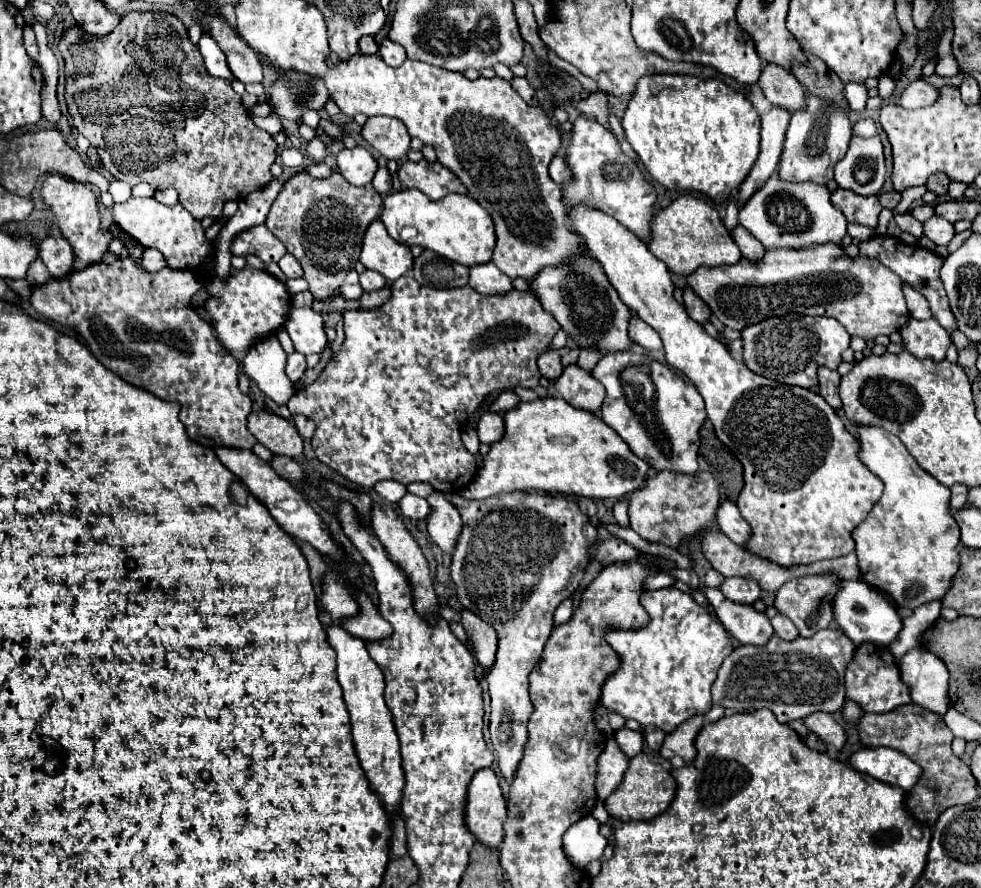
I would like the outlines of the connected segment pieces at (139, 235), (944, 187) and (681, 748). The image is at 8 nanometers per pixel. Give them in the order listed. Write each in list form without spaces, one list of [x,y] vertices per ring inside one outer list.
[[[130,197],[126,203],[116,203],[112,207],[114,223],[128,233],[132,239],[136,239],[144,247],[158,249],[172,269],[190,269],[198,271],[198,265],[204,257],[212,253],[212,243],[204,237],[204,229],[198,219],[194,219],[180,203],[168,207],[158,203],[154,197],[150,199],[136,199]]]
[[[934,173],[934,175],[928,179],[926,187],[928,187],[930,191],[934,191],[936,195],[946,195],[946,191],[948,191],[948,183],[950,183],[948,175],[944,175],[944,173]]]
[[[696,715],[690,717],[688,721],[684,721],[684,725],[678,725],[672,733],[666,735],[664,745],[660,747],[660,755],[666,759],[672,757],[682,757],[686,763],[692,763],[696,757],[696,747],[694,747],[694,739],[696,733],[700,731],[700,727],[704,725],[704,717]]]

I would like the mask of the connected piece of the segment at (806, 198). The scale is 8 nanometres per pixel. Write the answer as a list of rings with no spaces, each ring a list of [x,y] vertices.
[[[774,173],[740,209],[740,225],[746,227],[764,249],[808,249],[812,245],[842,245],[846,235],[846,217],[832,207],[830,191],[824,185],[786,183]]]

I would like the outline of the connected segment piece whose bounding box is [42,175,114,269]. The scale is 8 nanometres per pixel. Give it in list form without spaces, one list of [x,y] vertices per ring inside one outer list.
[[[50,175],[44,181],[42,197],[44,197],[44,203],[48,205],[48,209],[54,211],[54,221],[56,221],[58,229],[62,231],[62,237],[68,239],[70,245],[74,247],[74,253],[76,253],[74,269],[84,269],[92,263],[102,261],[102,255],[114,237],[110,231],[102,233],[102,229],[100,229],[100,213],[98,213],[98,205],[96,205],[96,195],[90,191],[90,187],[84,183],[72,181],[68,177]]]

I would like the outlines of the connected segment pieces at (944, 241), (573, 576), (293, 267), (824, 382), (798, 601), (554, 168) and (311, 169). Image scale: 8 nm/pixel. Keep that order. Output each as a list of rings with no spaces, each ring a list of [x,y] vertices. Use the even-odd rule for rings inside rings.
[[[932,215],[928,221],[924,221],[924,235],[934,241],[936,245],[948,245],[954,237],[954,227],[950,221],[944,221],[938,215]]]
[[[502,493],[484,501],[466,501],[458,495],[448,495],[448,501],[456,505],[462,515],[462,535],[452,555],[452,581],[456,583],[456,593],[460,603],[488,621],[498,633],[498,653],[496,663],[488,673],[488,689],[492,697],[490,711],[490,739],[498,755],[498,765],[508,781],[522,759],[522,749],[528,739],[526,723],[532,713],[532,703],[528,695],[528,675],[542,657],[542,649],[552,633],[552,613],[560,601],[570,597],[578,587],[586,565],[590,561],[588,547],[596,541],[598,531],[584,515],[582,533],[582,511],[576,501],[562,495],[546,493]]]
[[[284,255],[282,259],[280,259],[280,269],[284,271],[284,275],[288,277],[288,279],[296,279],[296,277],[304,277],[304,273],[302,273],[302,267],[300,267],[300,263],[296,261],[296,257],[292,257],[292,255]]]
[[[822,367],[818,371],[818,377],[820,377],[820,395],[828,401],[828,405],[832,405],[834,409],[840,409],[842,401],[840,401],[840,395],[838,395],[838,385],[840,385],[838,371]]]
[[[832,573],[826,575],[810,575],[810,577],[800,577],[800,579],[792,579],[788,581],[778,593],[776,593],[776,609],[786,615],[788,619],[792,619],[792,623],[798,627],[802,637],[812,637],[814,633],[818,633],[820,629],[830,627],[832,619],[832,607],[828,605],[828,601],[834,597],[836,593],[836,583],[838,577]]]
[[[554,157],[554,159],[552,159],[552,163],[550,163],[550,177],[552,177],[552,181],[558,183],[558,185],[562,185],[564,181],[570,179],[570,171],[566,169],[562,157]]]
[[[314,163],[314,165],[308,165],[306,171],[312,175],[312,177],[330,177],[334,173],[334,169],[330,169],[326,163]]]

